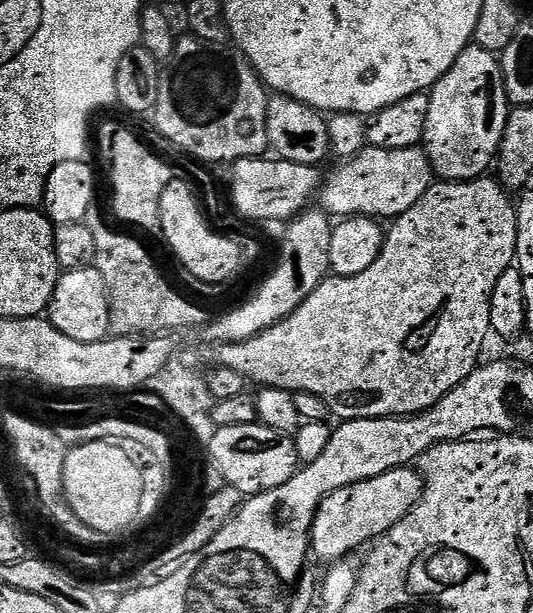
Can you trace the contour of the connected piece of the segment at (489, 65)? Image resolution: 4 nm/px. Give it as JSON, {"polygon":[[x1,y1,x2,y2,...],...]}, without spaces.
{"polygon":[[471,44,451,64,451,68,428,91,431,109,427,111,427,128,423,149,430,160,430,168,434,175,443,182,470,182,472,178,480,178,485,170,494,165,497,152,501,149,503,128,509,119,509,98,505,94,503,72,498,55,487,52,475,44]]}

